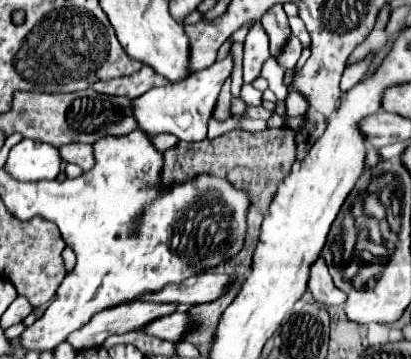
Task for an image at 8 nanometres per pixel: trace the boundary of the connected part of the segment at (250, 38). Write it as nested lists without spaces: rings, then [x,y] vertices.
[[[257,21],[245,39],[245,59],[243,59],[245,83],[253,83],[261,75],[261,67],[267,59],[269,59],[269,39],[261,23]]]

